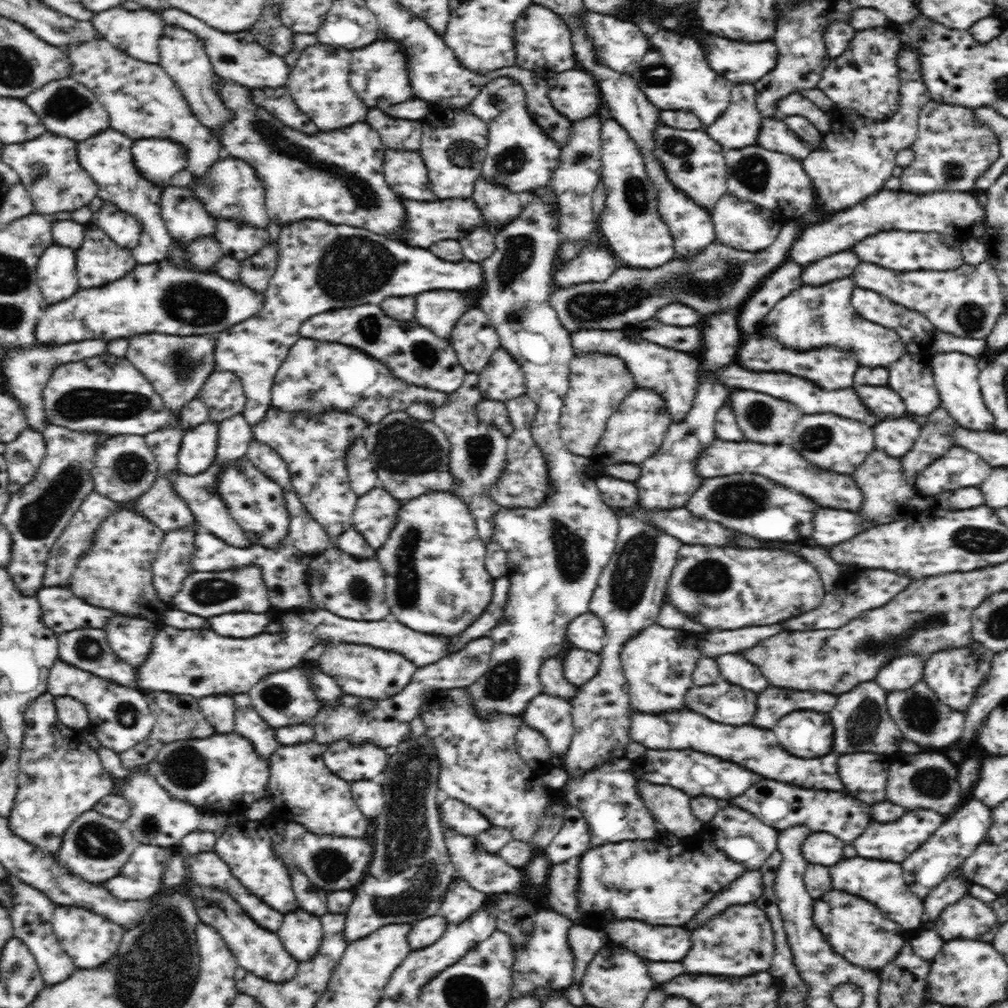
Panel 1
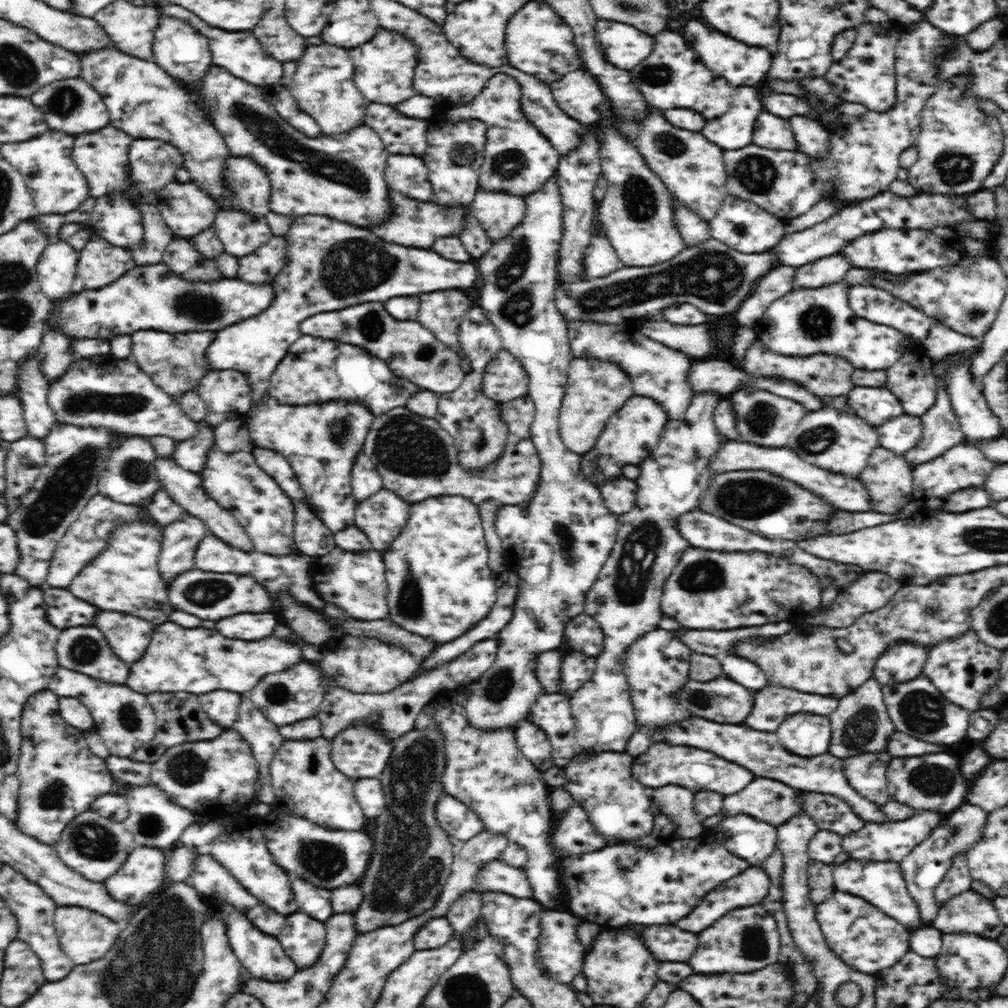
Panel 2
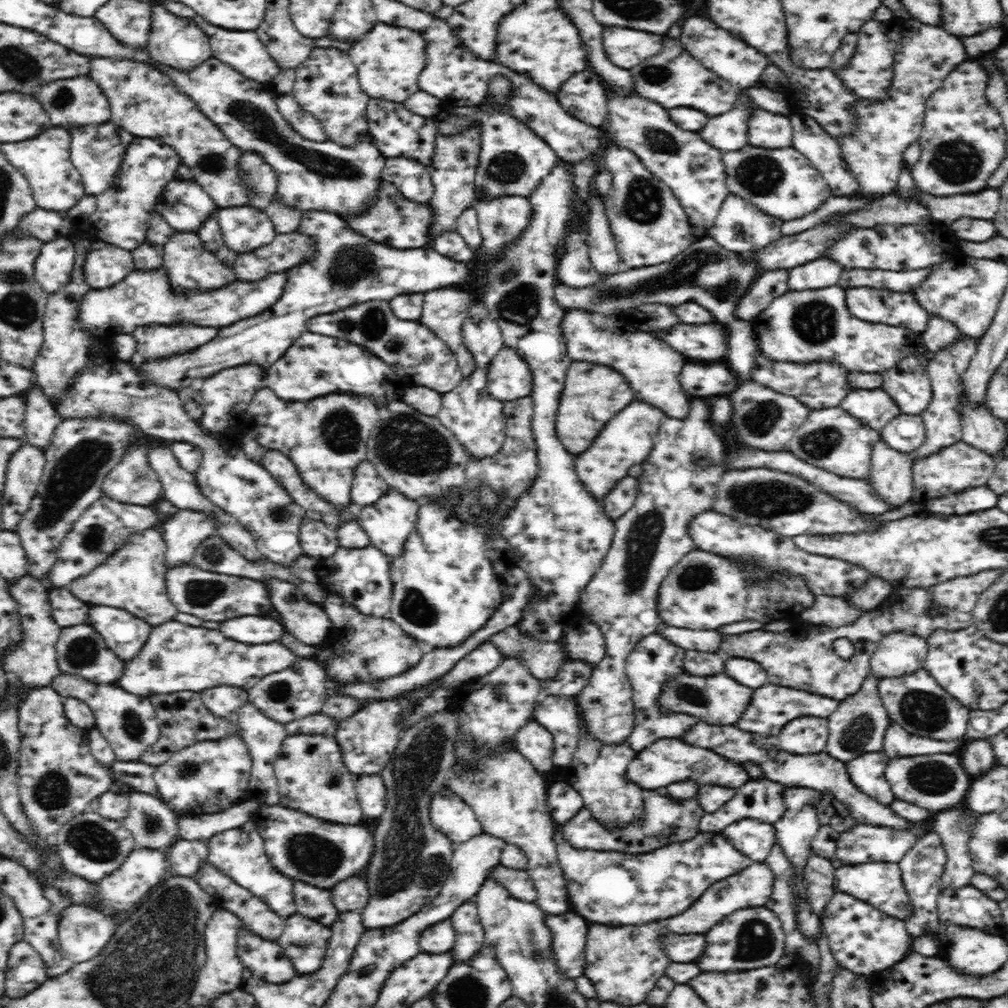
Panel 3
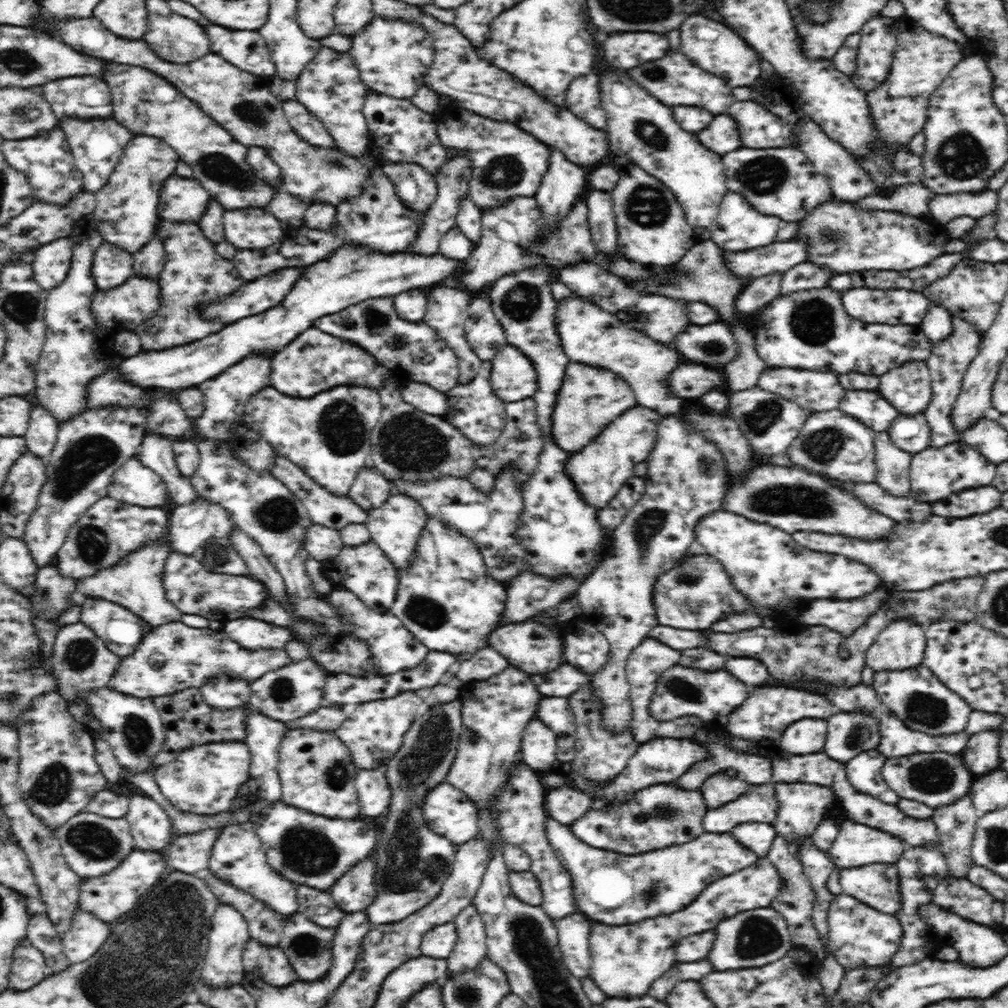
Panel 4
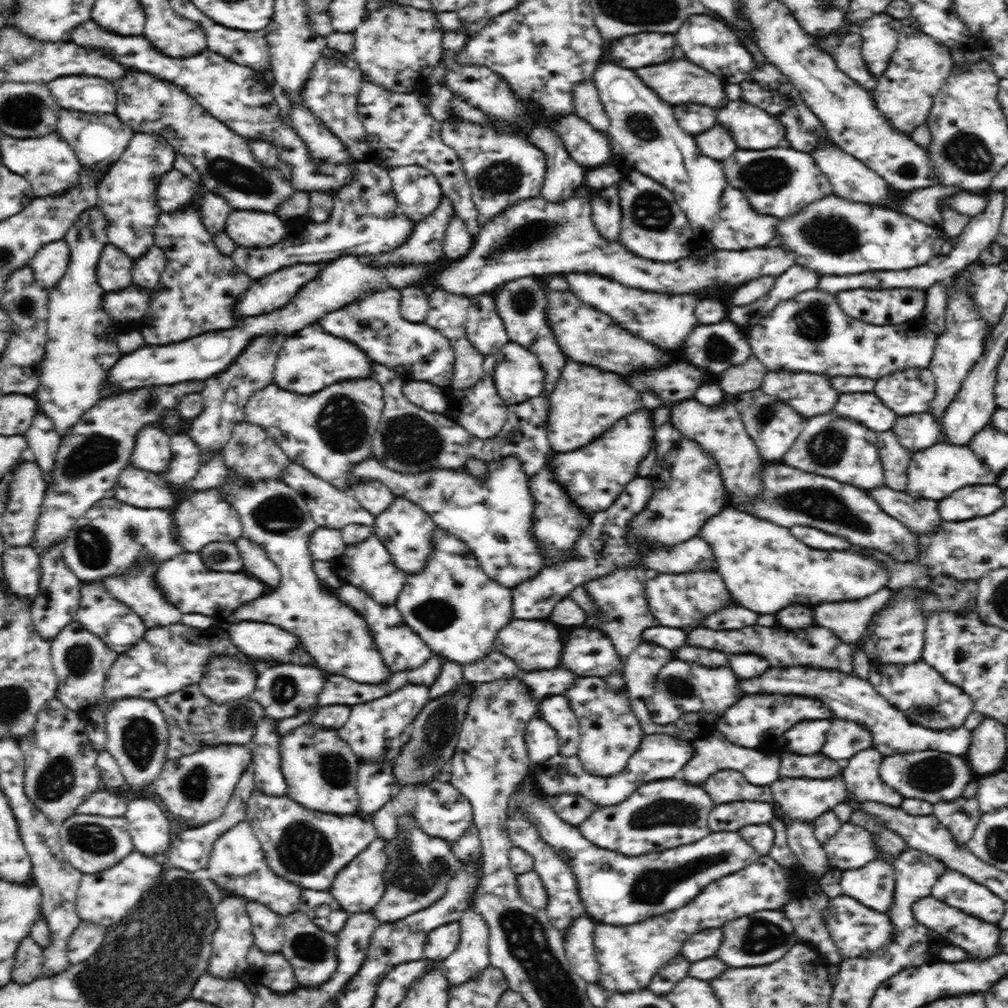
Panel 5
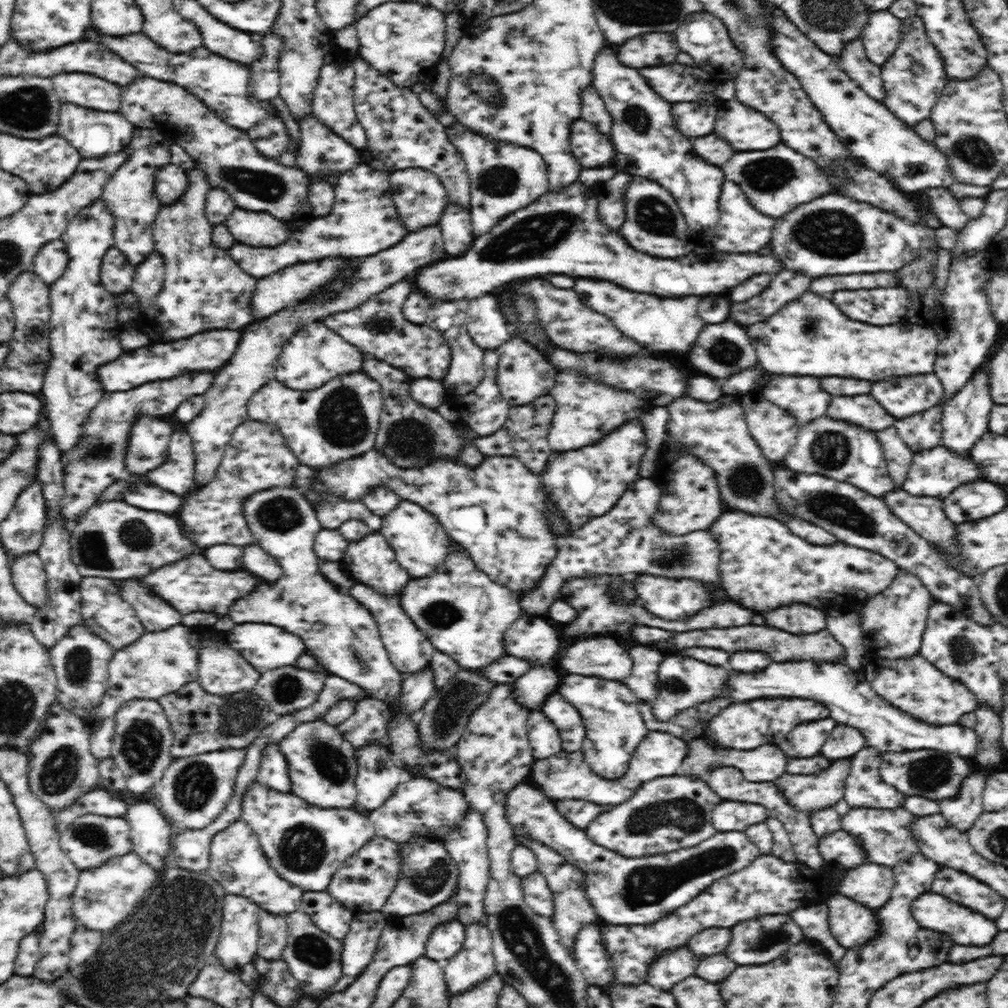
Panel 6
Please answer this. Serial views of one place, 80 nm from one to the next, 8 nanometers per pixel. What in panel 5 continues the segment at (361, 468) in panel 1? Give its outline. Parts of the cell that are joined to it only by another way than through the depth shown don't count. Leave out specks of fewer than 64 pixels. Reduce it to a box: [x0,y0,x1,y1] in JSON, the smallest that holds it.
[351,479,397,516]

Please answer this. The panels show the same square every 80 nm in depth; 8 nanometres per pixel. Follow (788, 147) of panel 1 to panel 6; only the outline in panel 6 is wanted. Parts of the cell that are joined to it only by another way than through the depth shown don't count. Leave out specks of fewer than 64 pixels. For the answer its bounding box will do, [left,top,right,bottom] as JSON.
[714,100,781,152]

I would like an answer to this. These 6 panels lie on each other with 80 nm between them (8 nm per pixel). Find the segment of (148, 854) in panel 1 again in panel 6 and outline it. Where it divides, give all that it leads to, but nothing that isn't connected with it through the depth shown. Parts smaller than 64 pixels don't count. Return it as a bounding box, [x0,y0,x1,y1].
[72,851,160,935]

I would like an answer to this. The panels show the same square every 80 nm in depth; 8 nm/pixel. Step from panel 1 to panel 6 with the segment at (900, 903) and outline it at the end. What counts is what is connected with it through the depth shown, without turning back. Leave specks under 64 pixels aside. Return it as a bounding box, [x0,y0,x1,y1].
[839,862,894,910]

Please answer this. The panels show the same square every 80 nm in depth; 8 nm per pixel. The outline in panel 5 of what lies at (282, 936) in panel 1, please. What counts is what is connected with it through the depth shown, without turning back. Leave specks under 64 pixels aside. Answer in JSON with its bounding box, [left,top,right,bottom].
[280,911,337,987]

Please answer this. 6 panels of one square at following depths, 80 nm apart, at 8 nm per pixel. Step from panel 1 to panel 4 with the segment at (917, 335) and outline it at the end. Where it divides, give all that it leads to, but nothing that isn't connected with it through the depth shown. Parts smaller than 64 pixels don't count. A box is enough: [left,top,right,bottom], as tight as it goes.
[841,288,929,325]

